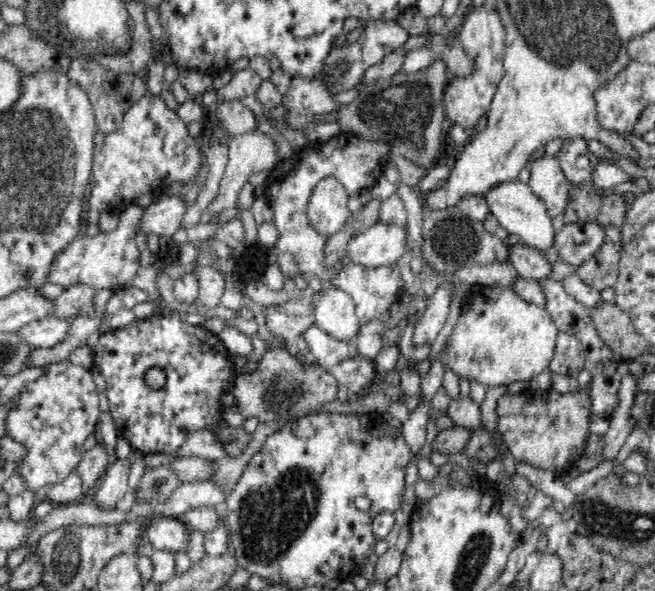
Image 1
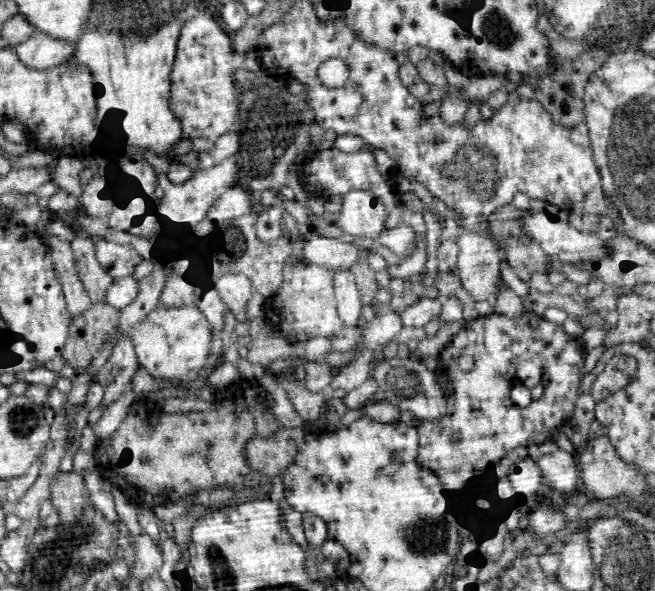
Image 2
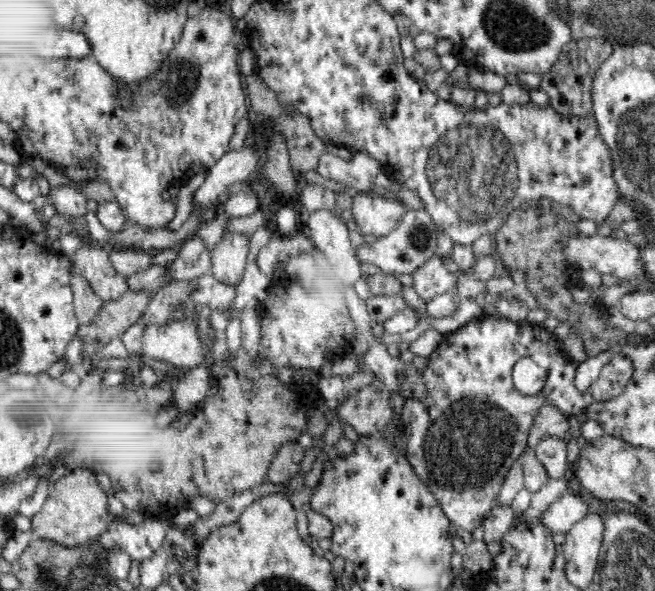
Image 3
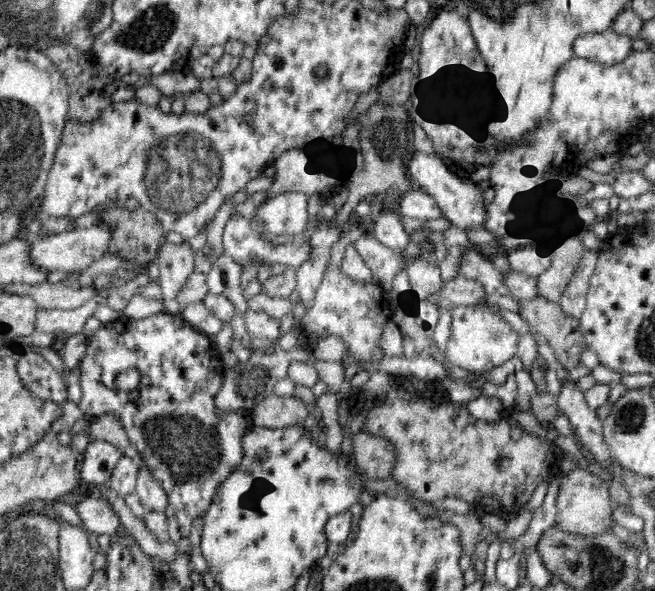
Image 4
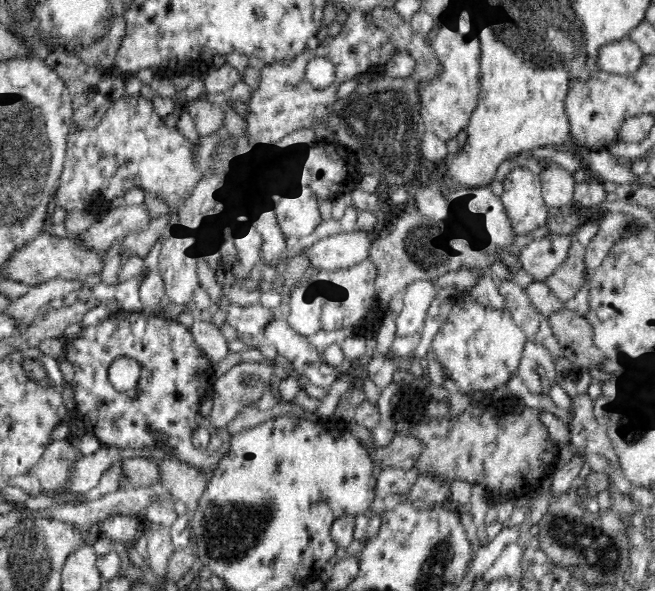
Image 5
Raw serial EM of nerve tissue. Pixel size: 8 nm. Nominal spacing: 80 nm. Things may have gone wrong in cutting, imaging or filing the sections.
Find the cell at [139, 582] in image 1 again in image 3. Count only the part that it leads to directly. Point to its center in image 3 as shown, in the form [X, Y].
[581, 545]

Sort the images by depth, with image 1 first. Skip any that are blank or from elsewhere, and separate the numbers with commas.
1, 5, 2, 4, 3

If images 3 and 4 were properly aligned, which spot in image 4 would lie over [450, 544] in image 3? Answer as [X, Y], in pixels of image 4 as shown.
[204, 544]

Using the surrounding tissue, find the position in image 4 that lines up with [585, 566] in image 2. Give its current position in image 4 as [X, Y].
[69, 566]

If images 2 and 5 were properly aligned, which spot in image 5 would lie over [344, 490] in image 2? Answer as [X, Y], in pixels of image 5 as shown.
[310, 490]

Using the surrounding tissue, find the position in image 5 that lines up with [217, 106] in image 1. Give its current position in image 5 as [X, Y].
[195, 106]

